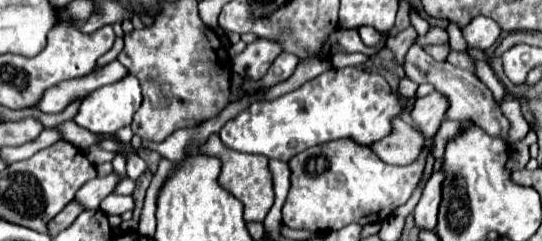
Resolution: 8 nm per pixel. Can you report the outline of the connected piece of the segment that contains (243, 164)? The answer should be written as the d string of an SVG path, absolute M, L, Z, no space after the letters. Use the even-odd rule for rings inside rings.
M213 133L207 143L203 145L203 151L207 155L215 155L221 159L223 169L219 175L219 183L235 195L243 207L245 207L245 221L263 221L273 205L273 183L271 183L271 171L269 171L269 159L263 159L263 155L243 155L239 151L231 151L229 147L223 147L217 133Z

